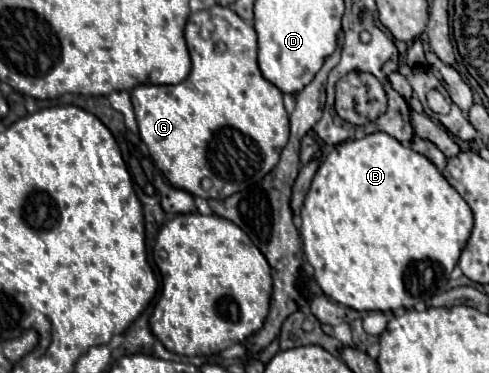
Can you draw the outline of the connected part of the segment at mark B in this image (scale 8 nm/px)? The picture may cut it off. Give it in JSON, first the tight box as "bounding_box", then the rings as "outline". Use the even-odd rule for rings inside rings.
{"bounding_box":[300,131,472,311],"outline":[[[378,131],[358,141],[344,141],[326,155],[302,207],[300,237],[324,295],[356,311],[396,311],[410,309],[446,289],[472,223],[468,203],[424,155]]]}

